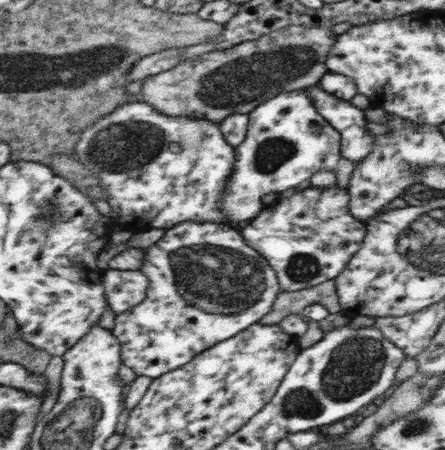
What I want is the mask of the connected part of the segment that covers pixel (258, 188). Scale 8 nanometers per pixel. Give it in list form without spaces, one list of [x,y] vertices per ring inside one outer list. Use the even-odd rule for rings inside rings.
[[[305,88],[275,95],[261,106],[257,106],[248,113],[249,125],[243,143],[237,146],[237,161],[234,175],[229,186],[223,191],[221,210],[227,214],[231,221],[245,221],[253,219],[263,209],[264,197],[271,192],[283,192],[291,187],[297,187],[303,181],[309,181],[317,171],[333,171],[342,157],[342,138],[338,128],[331,126],[330,122],[315,107],[314,100]]]

